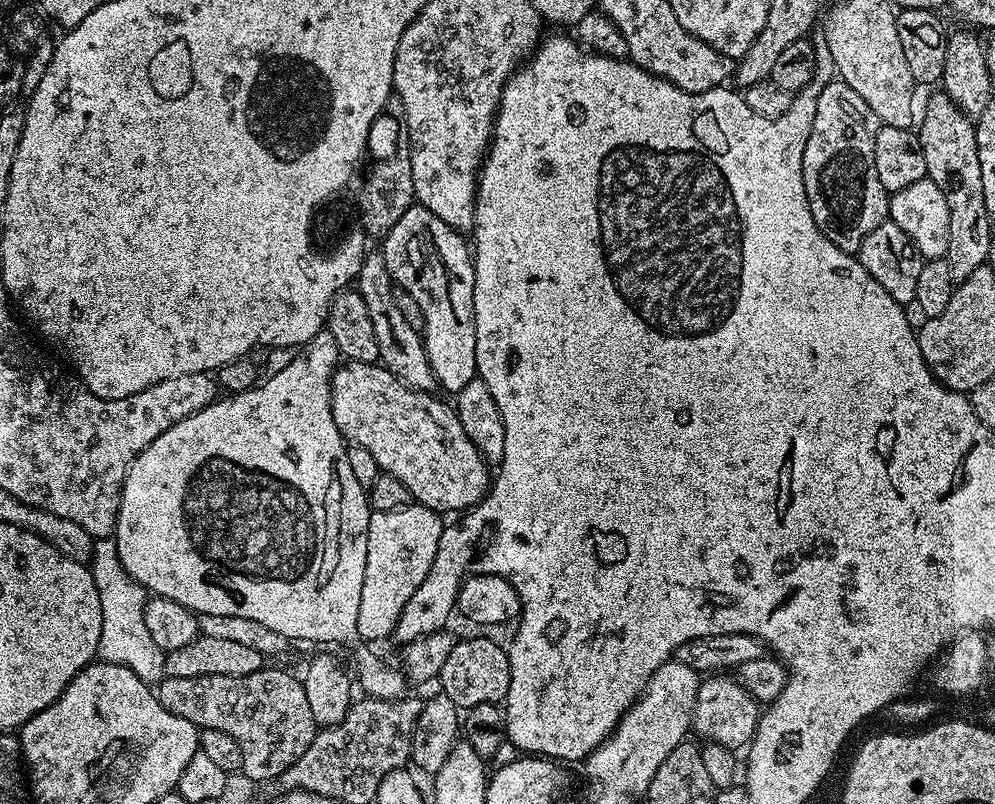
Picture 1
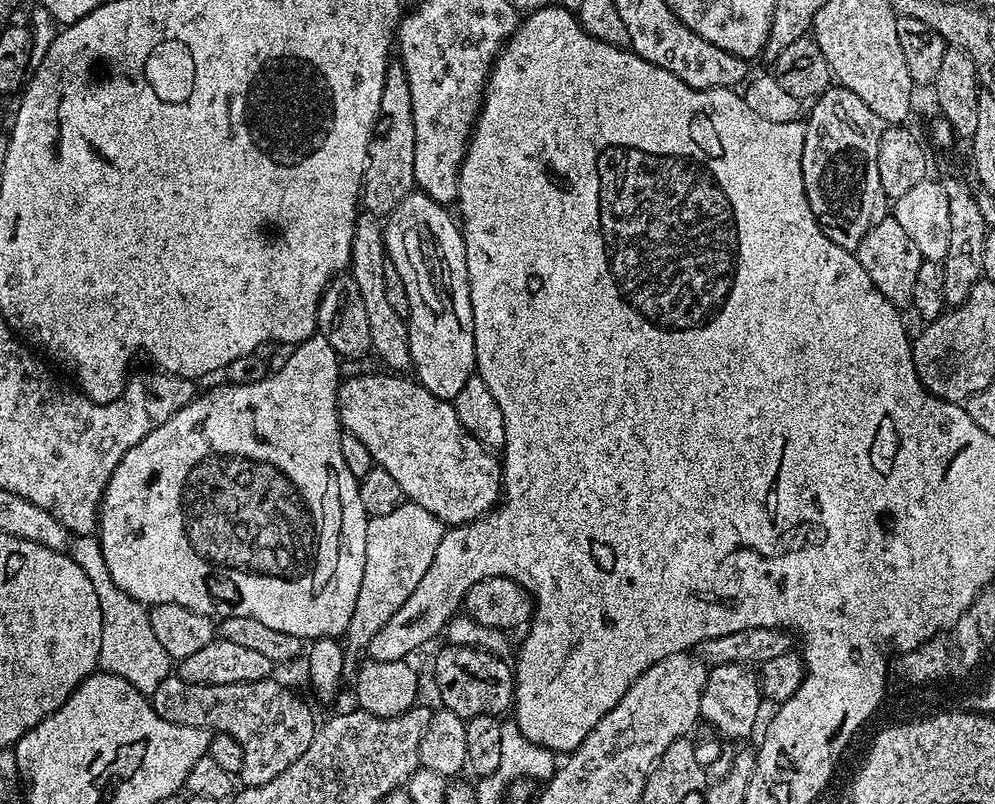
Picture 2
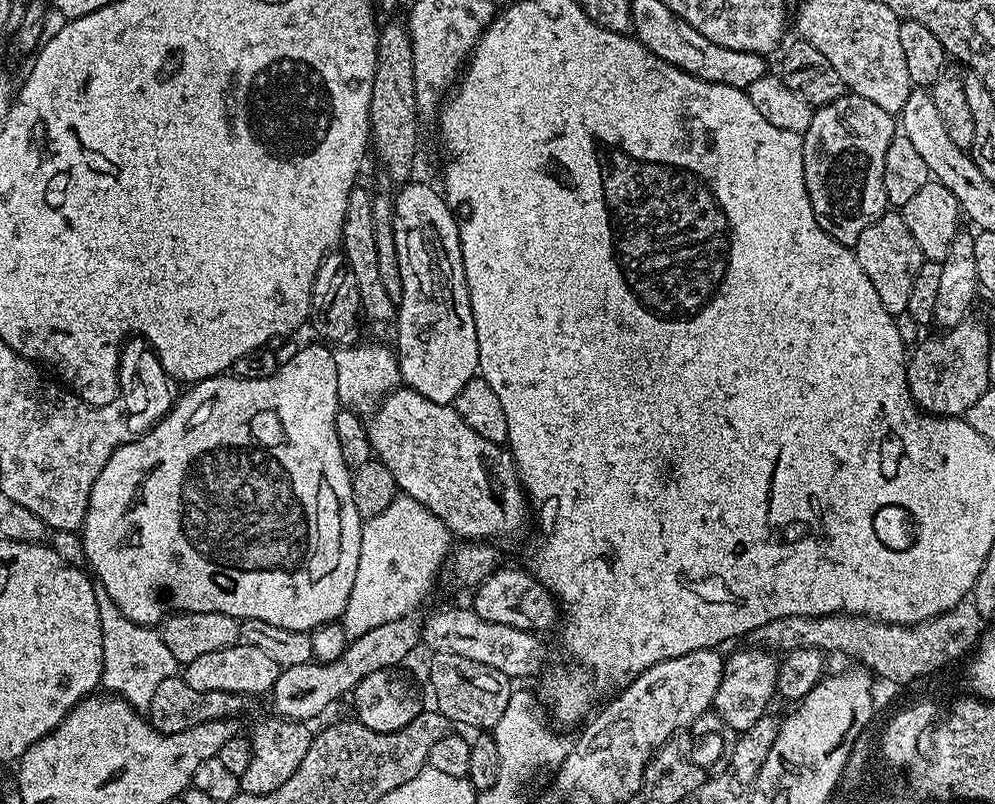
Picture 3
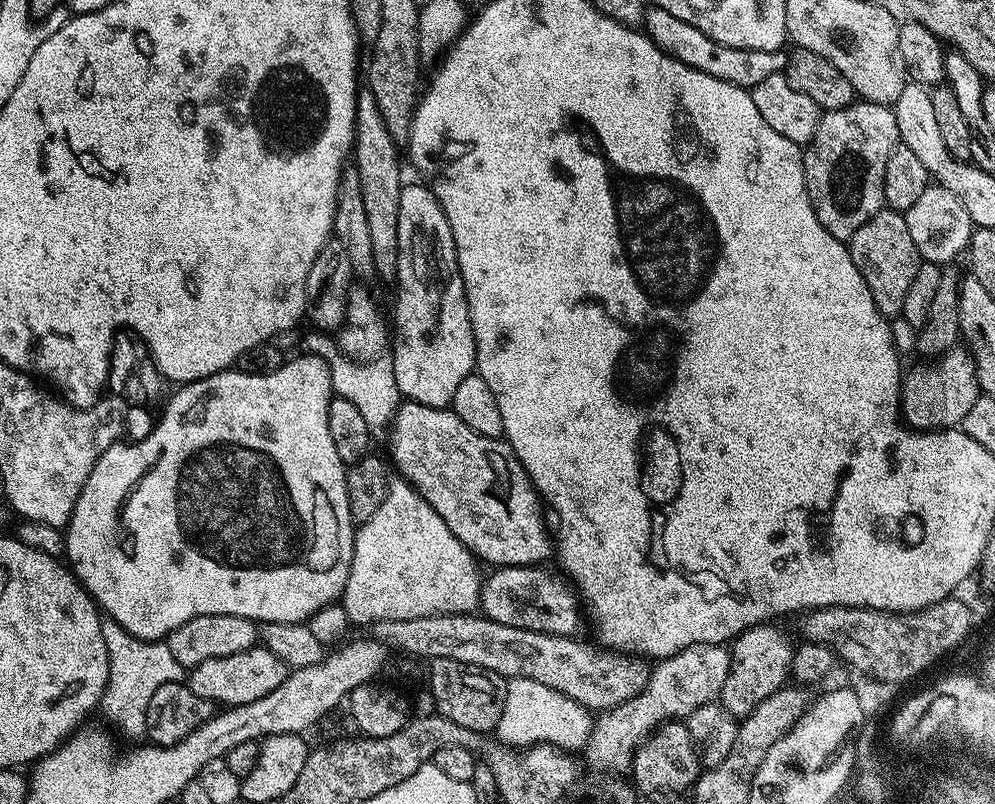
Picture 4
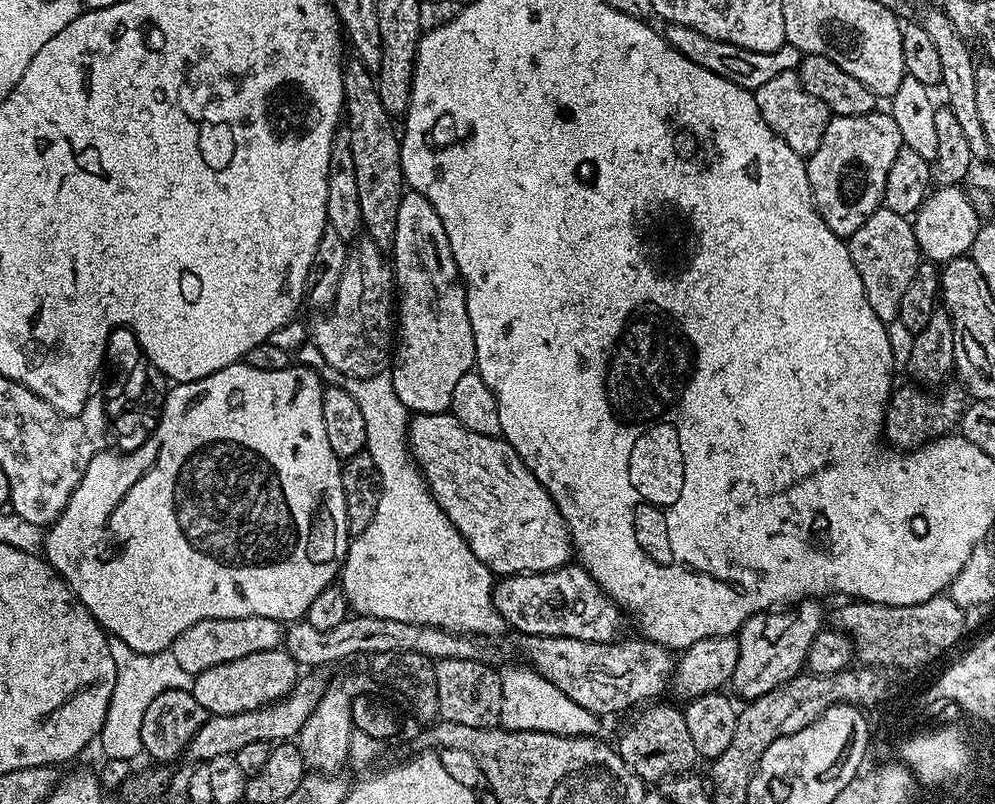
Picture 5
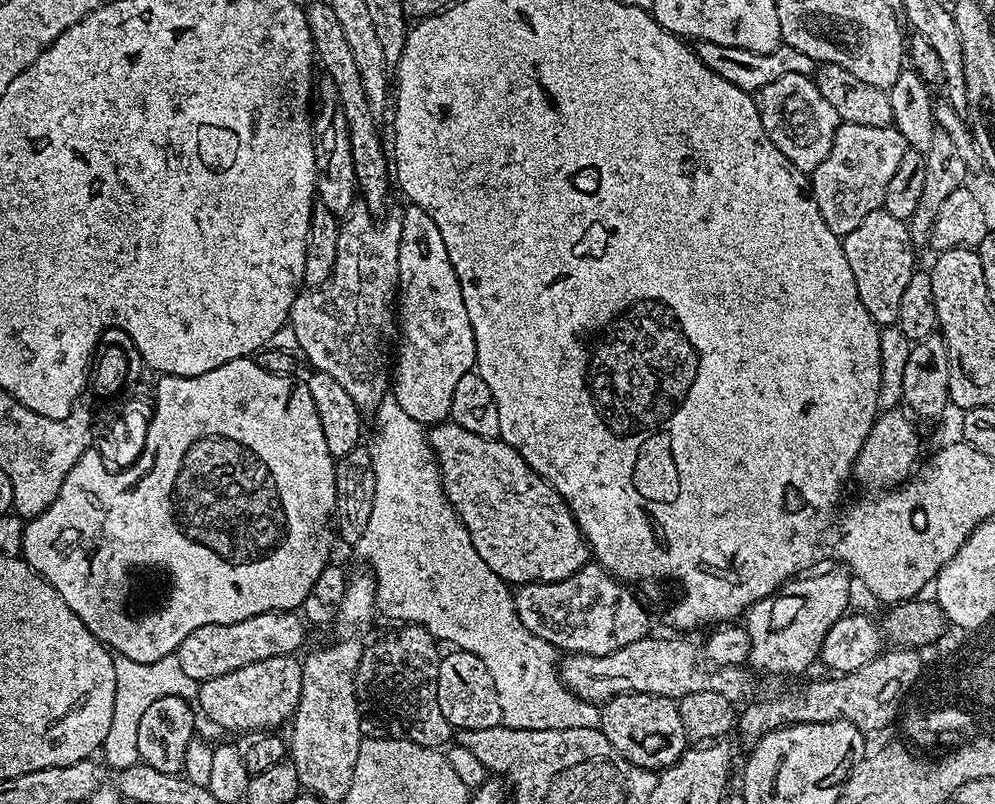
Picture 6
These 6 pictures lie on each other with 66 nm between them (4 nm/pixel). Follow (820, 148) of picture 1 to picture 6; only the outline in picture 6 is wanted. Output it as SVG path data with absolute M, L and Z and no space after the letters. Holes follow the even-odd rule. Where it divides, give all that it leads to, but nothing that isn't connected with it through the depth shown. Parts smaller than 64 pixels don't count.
M841 123L840 129L834 134L834 142L830 146L830 154L810 174L810 195L822 214L822 222L830 226L835 236L843 237L855 230L866 218L866 214L881 211L886 198L886 186L890 186L890 178L894 178L894 170L898 170L898 162L902 162L902 154L906 145L902 134L894 126L858 126L857 124Z

